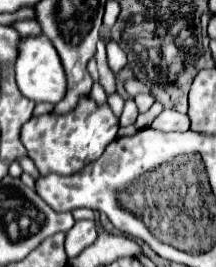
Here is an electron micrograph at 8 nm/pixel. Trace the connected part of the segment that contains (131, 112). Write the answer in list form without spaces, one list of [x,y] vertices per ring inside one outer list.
[[[129,99],[129,101],[125,101],[125,109],[123,109],[123,115],[121,115],[121,119],[119,119],[119,125],[121,125],[121,127],[133,125],[135,119],[137,119],[137,107],[135,107],[135,101]]]

